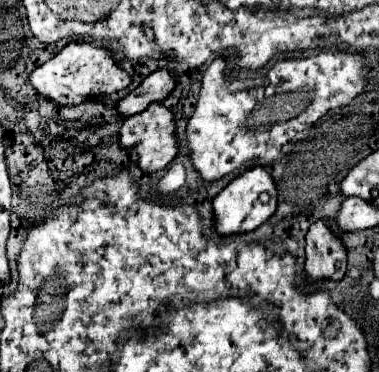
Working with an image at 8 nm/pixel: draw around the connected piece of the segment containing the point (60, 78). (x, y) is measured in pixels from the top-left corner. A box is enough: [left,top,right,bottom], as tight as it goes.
[31,42,133,104]

